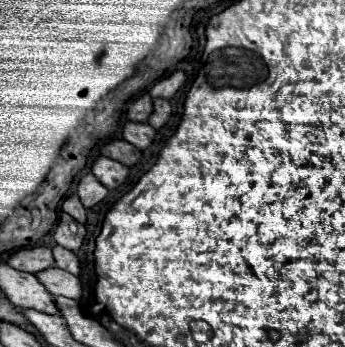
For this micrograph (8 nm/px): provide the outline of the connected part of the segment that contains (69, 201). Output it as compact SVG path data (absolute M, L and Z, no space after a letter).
M77 194L67 196L67 198L63 200L61 208L63 208L63 212L71 214L71 216L73 216L73 218L77 218L79 222L85 222L85 208L83 208L83 204L81 204L81 200L79 200L79 196L77 196Z

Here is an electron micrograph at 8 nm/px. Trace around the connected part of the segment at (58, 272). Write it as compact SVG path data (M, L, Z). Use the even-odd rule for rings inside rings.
M49 266L45 270L35 272L35 278L55 296L67 296L73 300L81 300L81 282L77 276L57 268L57 266Z

